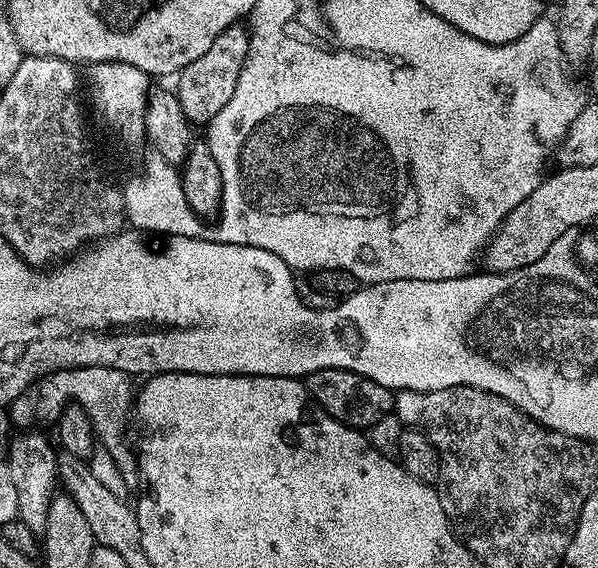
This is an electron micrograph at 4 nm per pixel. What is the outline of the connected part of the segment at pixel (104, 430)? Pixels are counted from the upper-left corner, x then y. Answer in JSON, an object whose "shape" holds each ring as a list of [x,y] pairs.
{"shape":[[[61,368],[59,372],[51,372],[49,377],[41,381],[42,389],[38,392],[38,408],[42,415],[57,417],[67,404],[73,402],[81,406],[94,427],[97,443],[106,447],[112,463],[118,467],[124,483],[130,490],[138,486],[138,461],[135,453],[126,445],[122,435],[126,432],[126,416],[132,412],[131,377],[124,372],[112,372],[97,368]]]}

